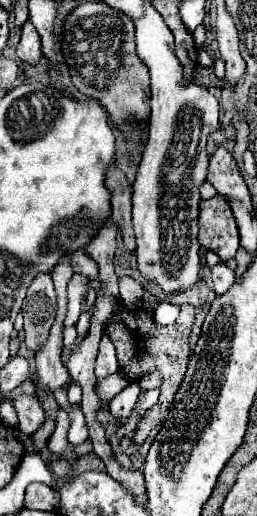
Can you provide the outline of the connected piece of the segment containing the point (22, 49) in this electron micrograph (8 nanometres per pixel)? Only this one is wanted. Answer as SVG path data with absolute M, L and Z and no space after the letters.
M30 19L22 27L22 37L20 37L16 55L22 61L30 63L30 65L36 65L40 61L40 57L42 57L42 51L40 51L40 35L38 35L36 27L30 23Z

